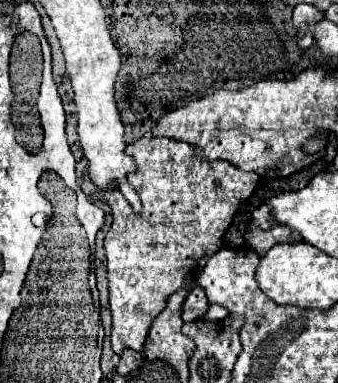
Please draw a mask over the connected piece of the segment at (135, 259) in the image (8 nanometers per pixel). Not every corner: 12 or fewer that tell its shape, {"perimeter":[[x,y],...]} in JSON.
{"perimeter":[[126,148],[142,214],[104,192],[112,350],[224,248],[258,180],[196,148]]}

